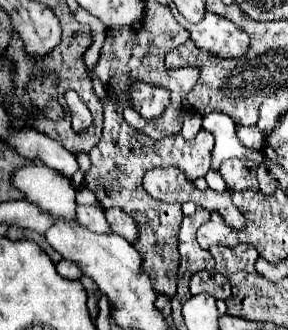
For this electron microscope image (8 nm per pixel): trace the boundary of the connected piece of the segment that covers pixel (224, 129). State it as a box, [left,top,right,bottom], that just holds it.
[202,111,264,171]

